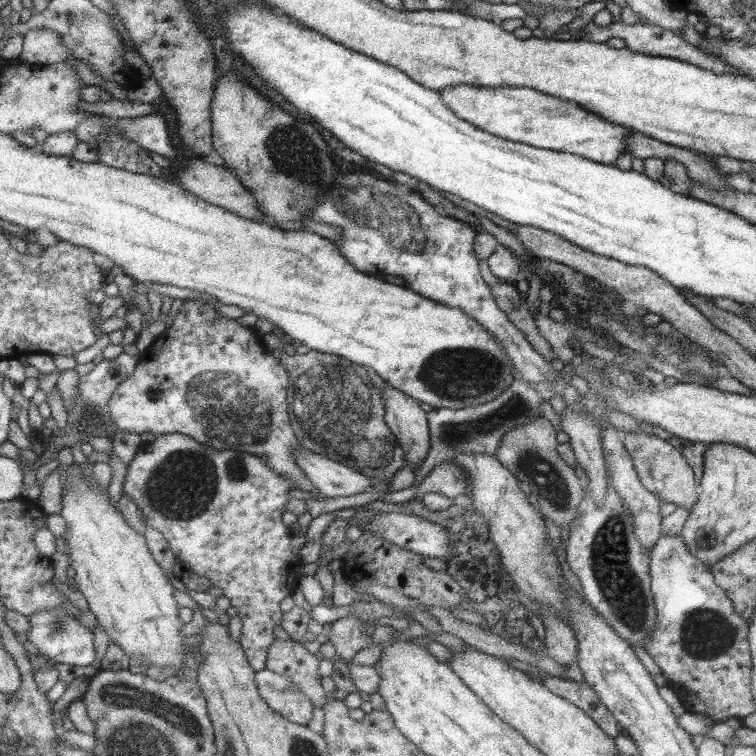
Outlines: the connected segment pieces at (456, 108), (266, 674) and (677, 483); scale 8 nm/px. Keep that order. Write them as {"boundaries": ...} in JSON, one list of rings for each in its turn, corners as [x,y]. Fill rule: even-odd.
{"boundaries":[[[[457,85],[447,86],[438,94],[443,105],[453,111],[458,119],[470,123],[478,130],[486,131],[489,135],[511,142],[578,155],[603,165],[615,165],[617,157],[626,152],[626,134],[630,130],[618,124],[607,123],[601,116],[590,114],[577,103],[550,97],[541,91],[525,87]]],[[[264,668],[255,673],[255,682],[261,698],[283,719],[301,726],[306,726],[312,719],[314,707],[287,677]]],[[[641,430],[627,432],[623,438],[623,446],[633,462],[633,468],[635,468],[643,488],[654,494],[659,500],[672,502],[677,507],[681,506],[685,510],[691,510],[697,500],[698,489],[684,456],[667,441]]]]}

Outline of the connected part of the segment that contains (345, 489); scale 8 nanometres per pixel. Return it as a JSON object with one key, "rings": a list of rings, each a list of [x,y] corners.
{"rings":[[[303,446],[295,449],[295,462],[306,472],[318,492],[326,497],[351,496],[366,492],[365,488],[372,485],[369,476]]]}

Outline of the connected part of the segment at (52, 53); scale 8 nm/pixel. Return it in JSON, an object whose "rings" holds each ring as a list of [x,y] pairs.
{"rings":[[[35,28],[22,35],[22,49],[17,58],[22,62],[50,65],[73,58],[67,46],[61,44],[57,32]]]}

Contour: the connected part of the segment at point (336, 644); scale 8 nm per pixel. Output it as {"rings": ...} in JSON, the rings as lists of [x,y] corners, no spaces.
{"rings":[[[350,616],[332,622],[327,633],[327,642],[335,648],[336,656],[341,656],[343,662],[351,660],[359,650],[370,647],[372,636],[365,636],[364,631],[370,627]]]}

